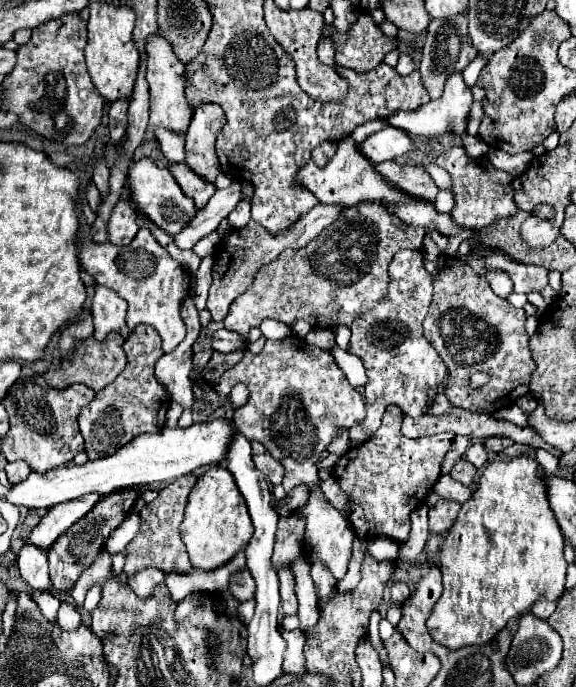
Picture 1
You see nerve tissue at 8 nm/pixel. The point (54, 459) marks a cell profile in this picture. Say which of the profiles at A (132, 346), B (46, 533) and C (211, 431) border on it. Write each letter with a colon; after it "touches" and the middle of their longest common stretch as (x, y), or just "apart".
A: touches (77, 422)
B: apart
C: touches (51, 468)

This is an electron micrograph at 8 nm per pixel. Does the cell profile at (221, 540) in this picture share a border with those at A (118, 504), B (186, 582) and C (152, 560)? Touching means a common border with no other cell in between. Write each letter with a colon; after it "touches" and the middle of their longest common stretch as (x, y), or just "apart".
A: apart
B: touches (219, 566)
C: touches (180, 525)

